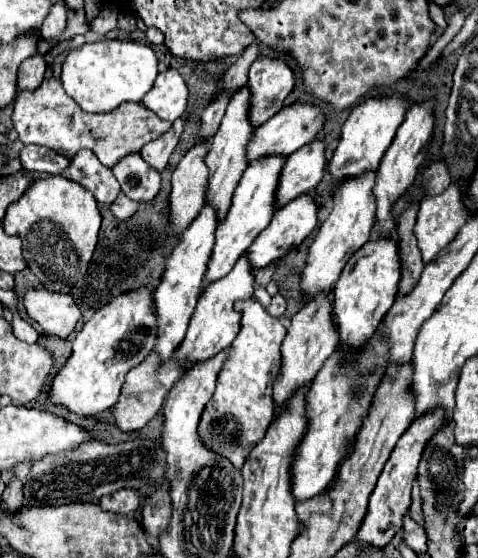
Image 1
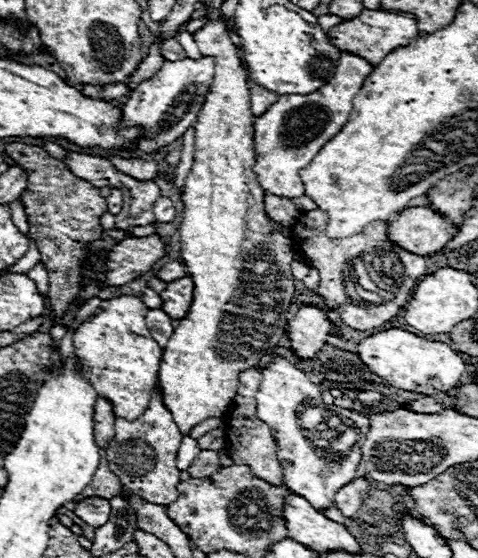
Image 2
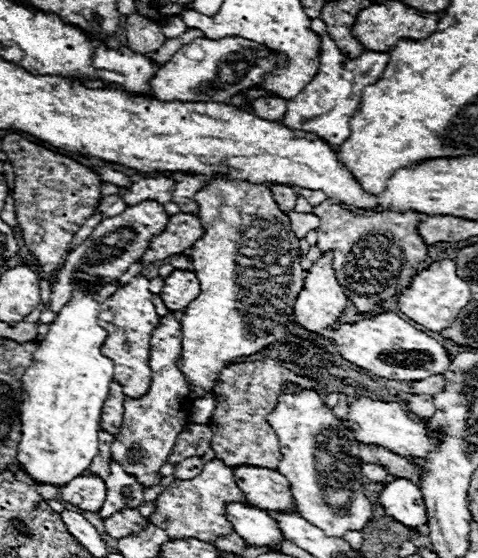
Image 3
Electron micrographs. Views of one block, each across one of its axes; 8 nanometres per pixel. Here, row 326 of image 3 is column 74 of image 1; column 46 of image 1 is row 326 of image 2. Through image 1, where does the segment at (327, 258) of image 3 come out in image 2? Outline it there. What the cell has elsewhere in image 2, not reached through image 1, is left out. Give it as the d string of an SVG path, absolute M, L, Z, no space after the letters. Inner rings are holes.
M302 304L294 318L290 320L288 338L292 344L292 350L300 358L314 358L314 354L322 348L326 342L326 336L332 330L332 322L328 320L328 312L334 312L336 308L320 310L310 304Z

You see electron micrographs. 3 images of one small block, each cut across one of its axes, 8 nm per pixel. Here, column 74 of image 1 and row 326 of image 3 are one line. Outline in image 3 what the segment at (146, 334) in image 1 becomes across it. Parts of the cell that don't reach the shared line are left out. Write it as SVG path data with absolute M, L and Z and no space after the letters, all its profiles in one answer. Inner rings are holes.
M384 312L352 324L340 324L334 330L332 342L344 360L388 380L410 382L428 378L434 374L442 374L444 370L448 370L450 364L448 352L434 338L430 338L422 330L416 330L394 312Z

